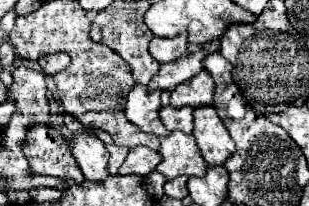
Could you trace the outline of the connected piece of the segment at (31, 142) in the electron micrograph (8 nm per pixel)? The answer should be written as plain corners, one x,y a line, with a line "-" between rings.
46,123
32,125
22,143
24,157
30,163
30,169
36,175
52,175
60,179
74,179
78,183
84,181
84,175
72,157
68,139
58,133
46,129

